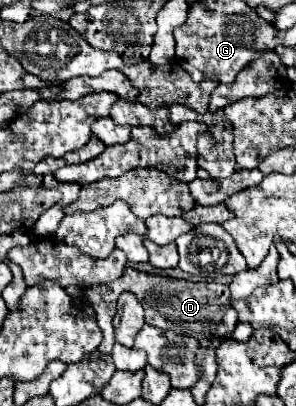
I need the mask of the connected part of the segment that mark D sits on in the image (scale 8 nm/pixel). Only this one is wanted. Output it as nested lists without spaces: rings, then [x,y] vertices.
[[[127,267],[123,271],[123,277],[105,283],[105,285],[93,285],[83,291],[83,295],[91,301],[97,317],[97,325],[103,331],[103,343],[99,345],[101,353],[111,353],[111,349],[101,349],[103,345],[113,345],[113,315],[117,311],[117,299],[123,291],[129,291],[141,299],[141,305],[145,309],[145,321],[159,329],[173,329],[177,333],[185,333],[191,337],[197,337],[201,343],[217,341],[223,337],[229,337],[237,325],[237,311],[231,307],[229,301],[229,287],[219,283],[191,283],[191,281],[177,281],[161,275],[149,275],[137,269]]]

